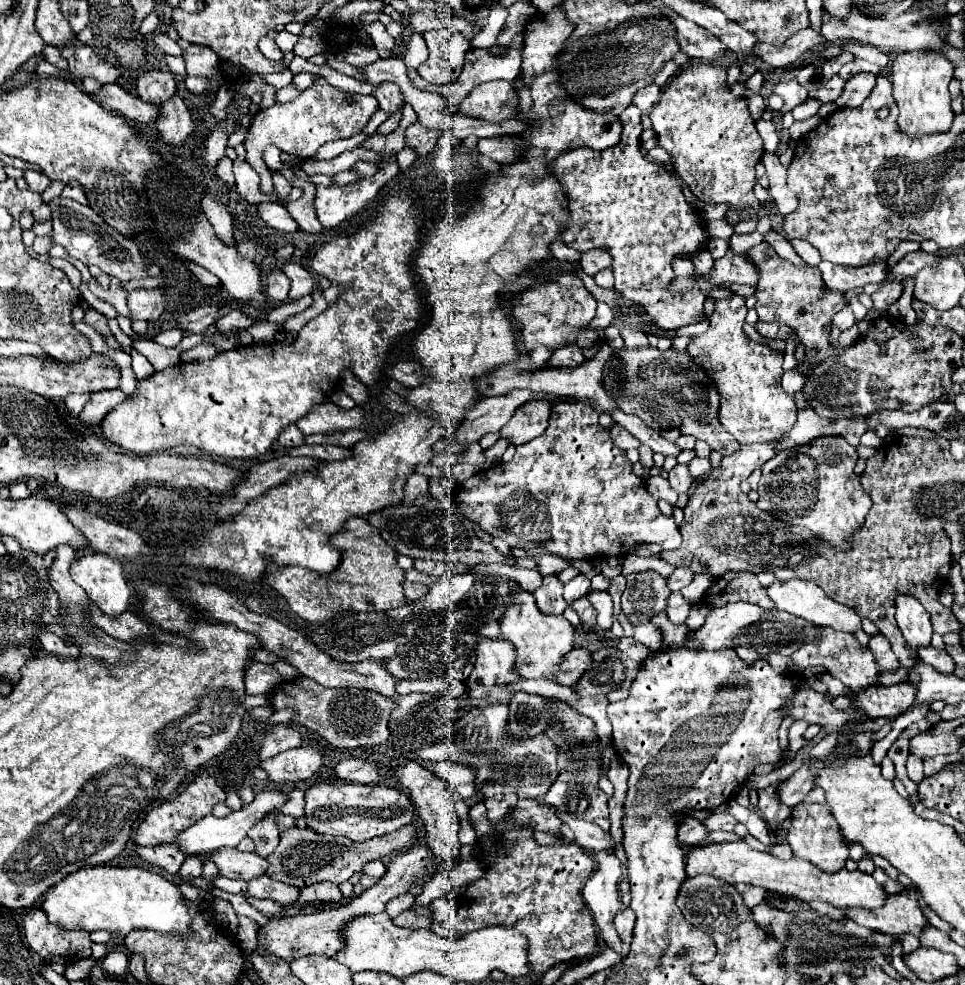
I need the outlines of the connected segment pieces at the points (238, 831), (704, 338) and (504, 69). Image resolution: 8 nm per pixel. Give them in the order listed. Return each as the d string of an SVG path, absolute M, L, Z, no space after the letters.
M275 791L259 793L259 795L255 795L255 799L253 799L249 805L241 807L239 811L233 811L233 813L227 815L227 817L221 817L221 819L215 817L215 815L203 817L203 819L197 821L195 825L191 825L191 827L187 827L185 831L181 831L181 833L177 835L177 839L175 839L175 845L177 845L177 849L179 849L185 857L191 857L191 855L211 855L213 851L217 851L217 849L221 849L221 847L237 847L239 841L245 839L245 833L247 833L247 829L249 829L253 823L257 823L257 821L259 821L261 817L265 817L267 813L277 811L285 801L287 801L287 795L283 795L283 793L275 793Z
M733 295L717 301L711 329L689 343L687 351L715 379L721 393L719 421L739 443L767 443L785 435L797 415L795 399L781 389L783 353L743 335L745 299Z
M469 49L465 57L463 73L457 81L449 85L427 85L427 91L437 91L447 101L447 111L453 113L459 103L481 83L493 81L493 79L505 79L515 81L521 71L521 51L511 49L505 55L493 55L485 49Z

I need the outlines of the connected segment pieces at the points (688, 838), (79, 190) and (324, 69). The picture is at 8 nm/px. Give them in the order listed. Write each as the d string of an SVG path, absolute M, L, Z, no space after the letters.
M685 817L681 821L681 827L677 831L677 839L679 843L685 843L685 845L697 845L697 843L703 843L709 835L709 829L703 821L699 821L697 817Z
M71 181L71 183L63 189L61 195L63 195L63 197L71 197L71 199L79 201L81 205L87 205L87 195L85 195L83 185L79 185L79 181Z
M321 65L319 69L315 69L315 73L321 73L331 85L343 89L343 91L349 91L349 93L373 93L373 85L369 83L361 83L361 81L355 81L353 77L347 77L343 73L337 73L335 69L331 69L329 65Z

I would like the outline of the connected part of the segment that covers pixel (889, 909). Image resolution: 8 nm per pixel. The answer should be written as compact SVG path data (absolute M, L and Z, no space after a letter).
M919 887L903 889L901 893L891 895L889 903L885 903L885 907L871 909L871 911L847 909L847 917L871 931L891 933L897 937L903 933L921 937L921 933L929 925L927 917L923 915L923 909L919 907L921 897L923 895L921 895Z

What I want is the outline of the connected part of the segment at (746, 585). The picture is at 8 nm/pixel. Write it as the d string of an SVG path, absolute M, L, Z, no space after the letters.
M729 571L711 581L705 597L699 603L691 603L691 607L723 607L733 601L747 601L759 605L763 609L773 609L775 603L767 595L767 589L757 581L757 575L752 572Z

